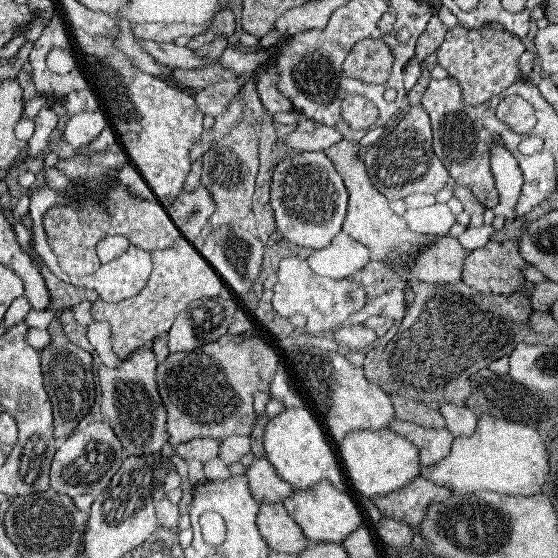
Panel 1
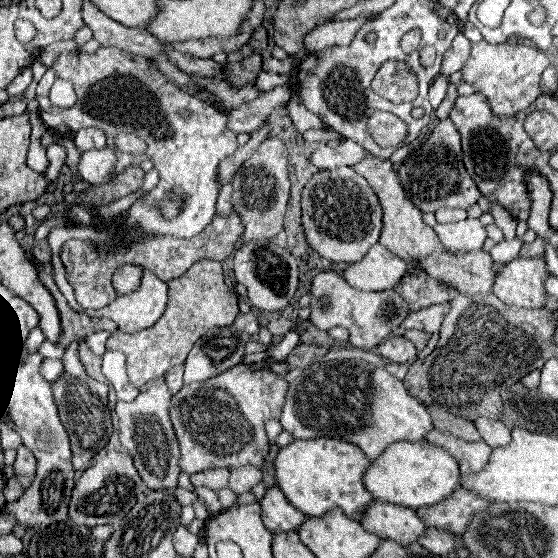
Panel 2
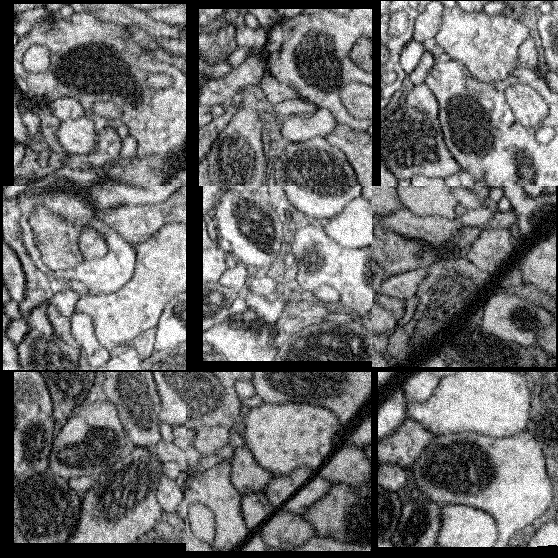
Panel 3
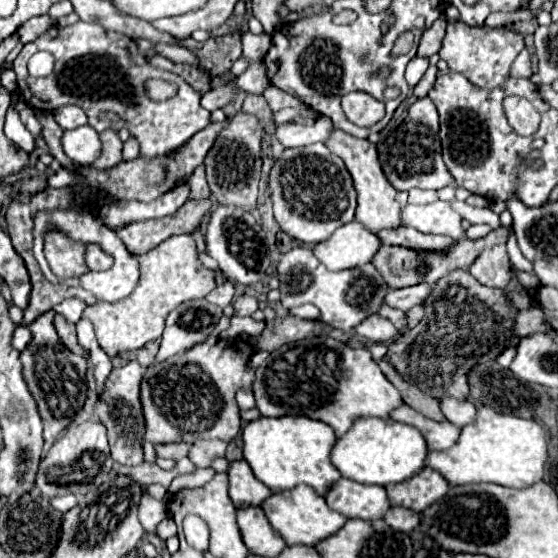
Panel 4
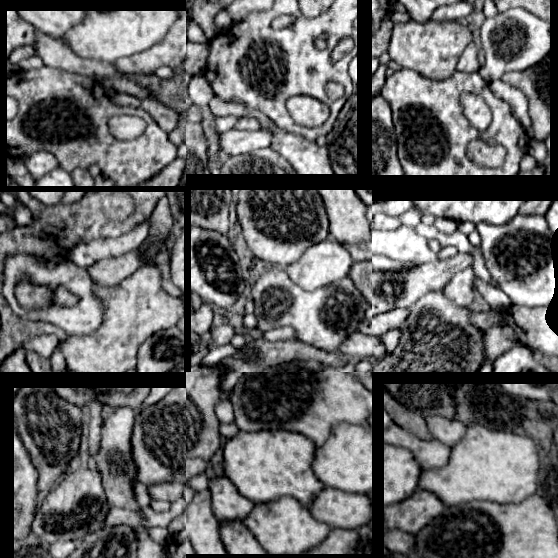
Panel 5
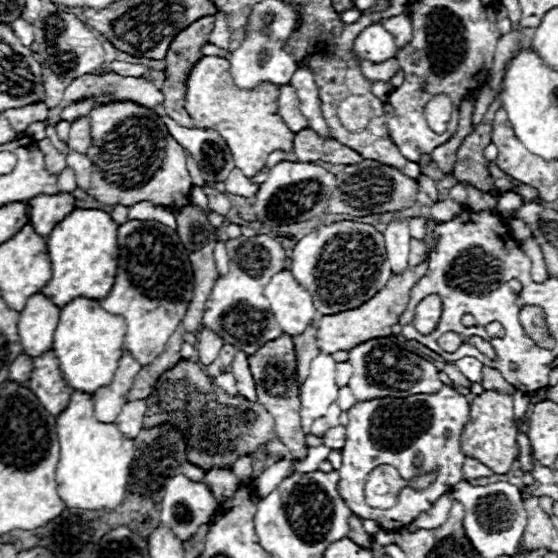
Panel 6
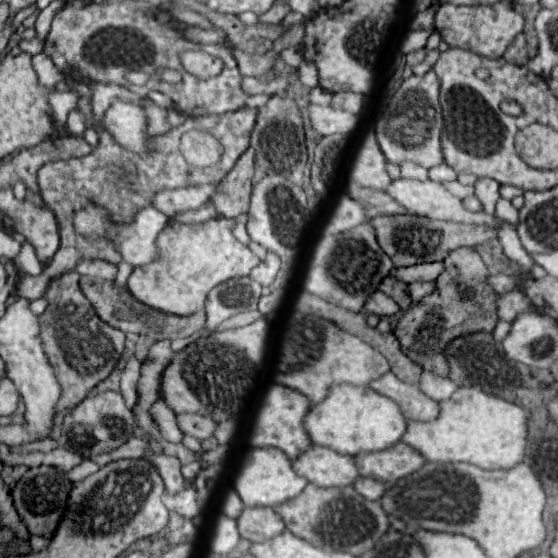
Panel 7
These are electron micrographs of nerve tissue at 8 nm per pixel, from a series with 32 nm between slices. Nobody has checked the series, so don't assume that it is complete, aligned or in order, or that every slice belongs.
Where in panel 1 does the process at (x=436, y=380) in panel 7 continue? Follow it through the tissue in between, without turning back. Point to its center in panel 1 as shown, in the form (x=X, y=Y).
(x=459, y=420)

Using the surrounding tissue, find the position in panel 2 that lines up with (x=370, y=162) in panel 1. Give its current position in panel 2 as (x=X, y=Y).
(x=403, y=178)

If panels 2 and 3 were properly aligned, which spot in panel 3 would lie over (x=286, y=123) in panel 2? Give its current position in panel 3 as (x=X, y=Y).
(x=262, y=94)

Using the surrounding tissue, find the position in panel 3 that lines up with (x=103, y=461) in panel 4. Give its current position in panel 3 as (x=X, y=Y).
(x=115, y=440)

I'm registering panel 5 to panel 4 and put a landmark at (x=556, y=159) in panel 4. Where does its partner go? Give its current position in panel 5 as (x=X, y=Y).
(x=512, y=150)

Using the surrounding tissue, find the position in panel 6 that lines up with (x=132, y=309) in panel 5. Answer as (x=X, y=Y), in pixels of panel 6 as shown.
(x=251, y=124)

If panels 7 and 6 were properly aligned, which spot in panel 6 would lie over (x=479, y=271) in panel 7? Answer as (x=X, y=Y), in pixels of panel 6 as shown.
(x=252, y=440)

